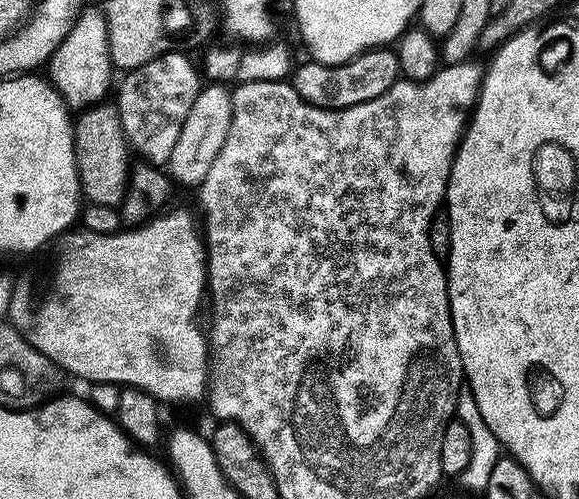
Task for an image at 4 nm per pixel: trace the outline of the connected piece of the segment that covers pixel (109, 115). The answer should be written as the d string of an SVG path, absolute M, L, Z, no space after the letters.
M104 101L80 112L75 119L73 140L82 196L89 203L108 203L111 207L120 208L129 191L131 148L123 133L123 121L116 106L112 102Z

